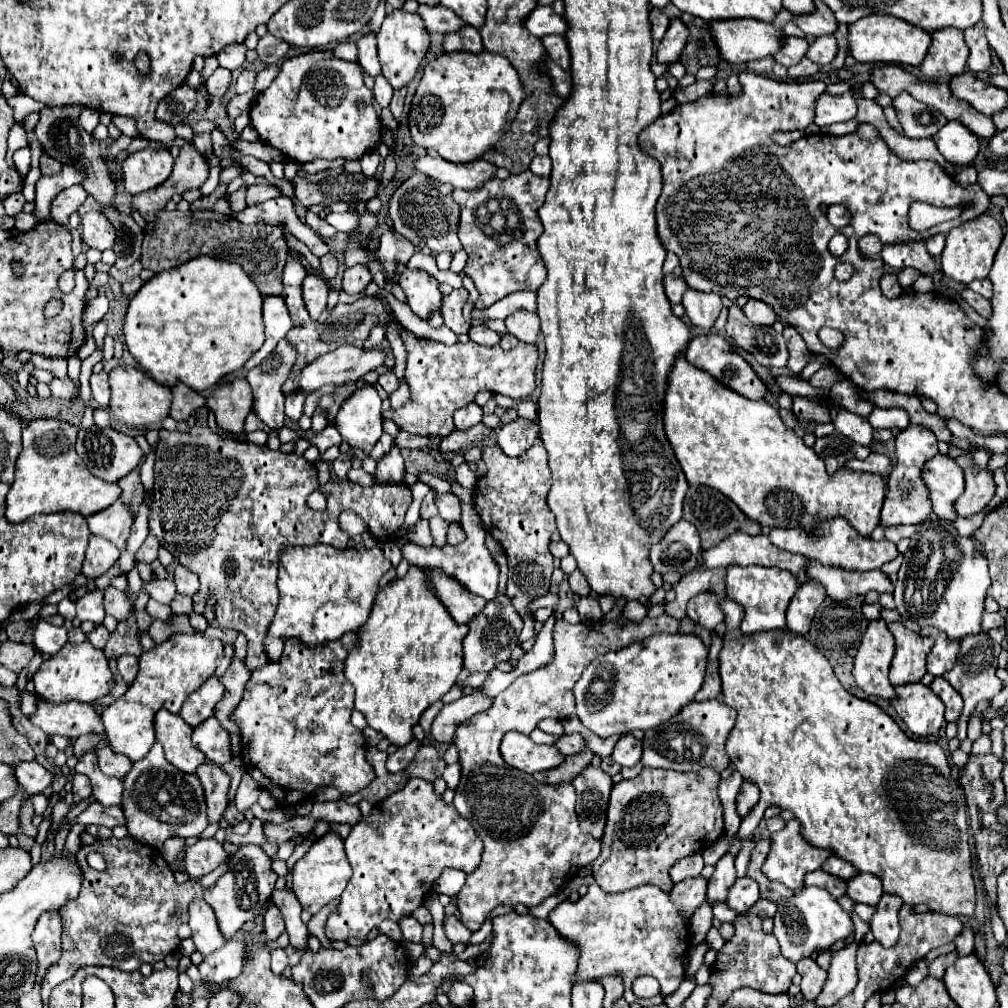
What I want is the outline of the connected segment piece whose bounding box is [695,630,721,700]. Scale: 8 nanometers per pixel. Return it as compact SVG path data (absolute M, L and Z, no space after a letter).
M711 630L713 642L709 648L709 658L707 658L707 672L701 690L695 694L695 700L709 700L709 698L719 698L721 696L721 678L717 670L717 656L721 650L721 638L717 636L715 630Z

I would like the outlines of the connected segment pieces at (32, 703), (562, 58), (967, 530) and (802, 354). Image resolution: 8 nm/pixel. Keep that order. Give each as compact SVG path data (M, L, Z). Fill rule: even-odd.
M25 689L22 692L21 711L27 716L31 717L37 709L36 698Z
M543 36L541 38L545 50L547 50L547 56L559 64L563 70L569 68L569 48L567 48L567 42L563 36Z
M979 512L979 514L971 516L971 518L957 518L957 520L953 522L953 526L957 528L957 532L959 532L961 536L971 538L971 536L975 534L975 530L981 526L981 522L983 522L985 516L987 516L987 512Z
M785 326L783 330L783 336L787 340L787 348L789 348L789 362L787 362L787 368L799 376L801 370L805 368L805 364L811 360L811 354L803 342L803 338L799 336L799 332L791 326Z

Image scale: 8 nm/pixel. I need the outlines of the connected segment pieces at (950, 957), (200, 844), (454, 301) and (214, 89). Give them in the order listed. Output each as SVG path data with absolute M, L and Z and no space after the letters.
M951 952L951 954L947 954L947 956L939 956L939 958L935 958L935 960L931 962L931 966L929 966L927 976L941 978L943 972L947 970L947 966L949 966L951 962L955 962L955 960L957 960L957 952Z
M199 838L193 846L187 848L185 864L191 880L199 880L201 876L213 872L227 860L227 852L215 838Z
M459 288L453 290L445 300L443 300L443 308L441 314L445 318L445 326L451 328L455 334L467 334L469 332L469 322L463 316L463 304L467 302L467 290Z
M217 68L217 70L207 78L205 84L207 84L209 96L211 96L213 100L219 100L219 98L227 92L227 88L229 88L229 84L231 84L231 72L225 70L225 68Z

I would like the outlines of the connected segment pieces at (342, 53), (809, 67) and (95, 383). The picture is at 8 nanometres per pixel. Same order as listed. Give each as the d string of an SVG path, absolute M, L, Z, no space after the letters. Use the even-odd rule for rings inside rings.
M345 40L345 42L339 42L339 44L333 48L333 54L339 56L339 58L343 58L343 60L355 62L355 60L357 60L357 46L355 46L355 42Z
M803 58L799 64L789 68L791 78L807 78L807 76L815 76L817 72L819 72L819 66L815 62L811 62L809 58Z
M105 372L93 374L91 376L91 390L93 390L93 400L103 408L109 410L109 400L111 400L111 386L109 386L109 378Z

